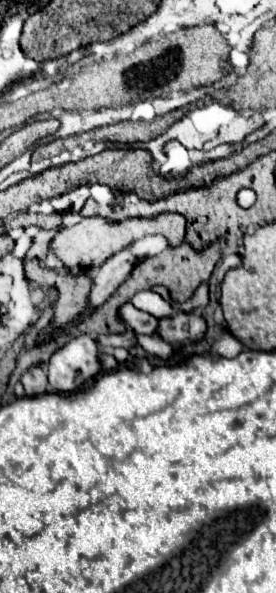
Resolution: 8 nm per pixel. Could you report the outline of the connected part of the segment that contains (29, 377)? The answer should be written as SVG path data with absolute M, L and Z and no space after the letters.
M30 367L30 369L22 375L22 385L24 385L28 397L44 395L44 393L46 393L46 387L48 387L46 371L44 371L42 367Z

